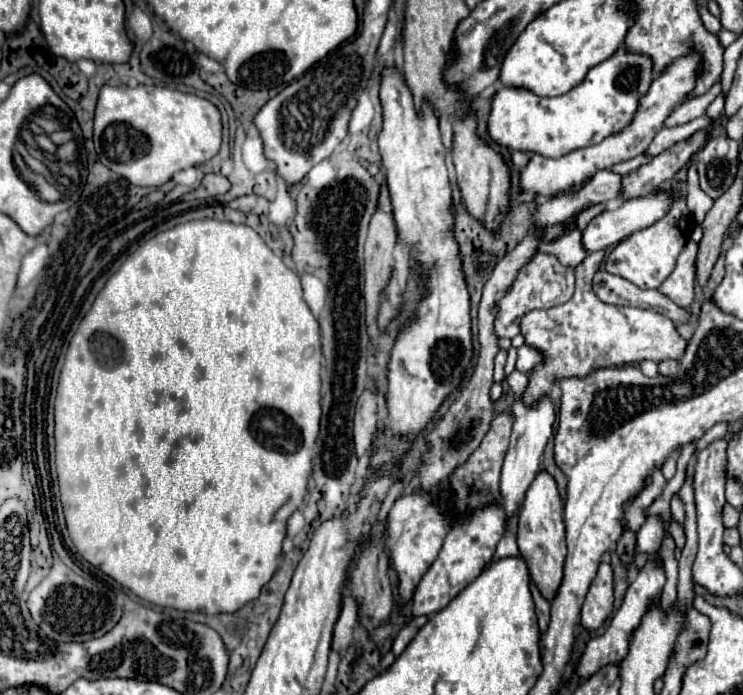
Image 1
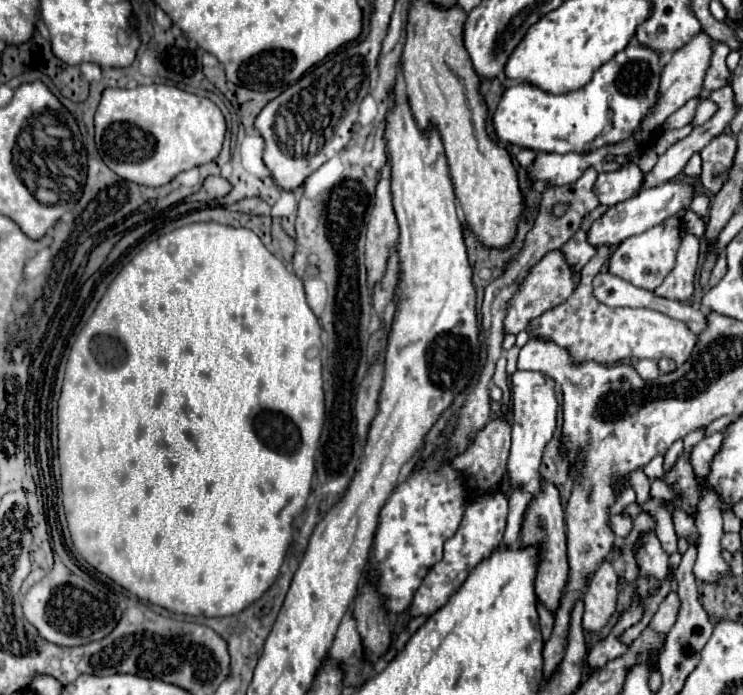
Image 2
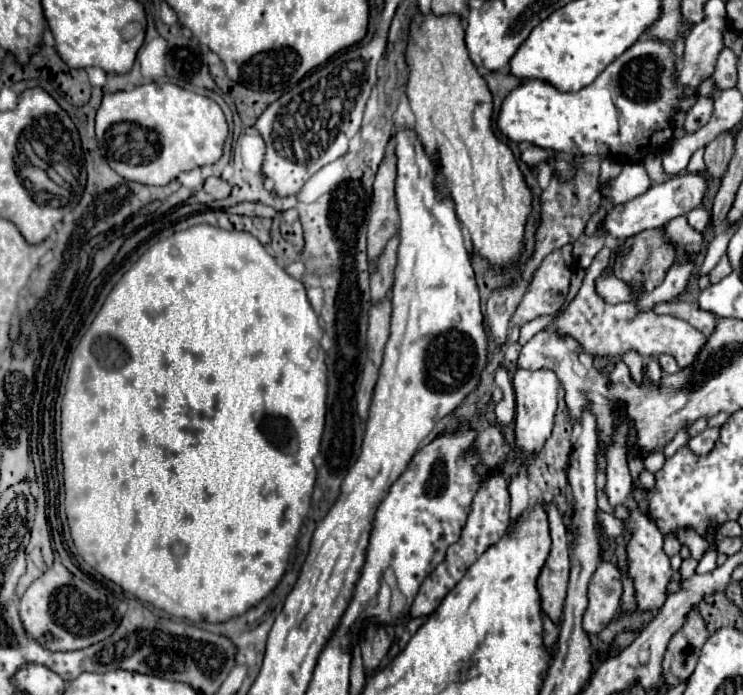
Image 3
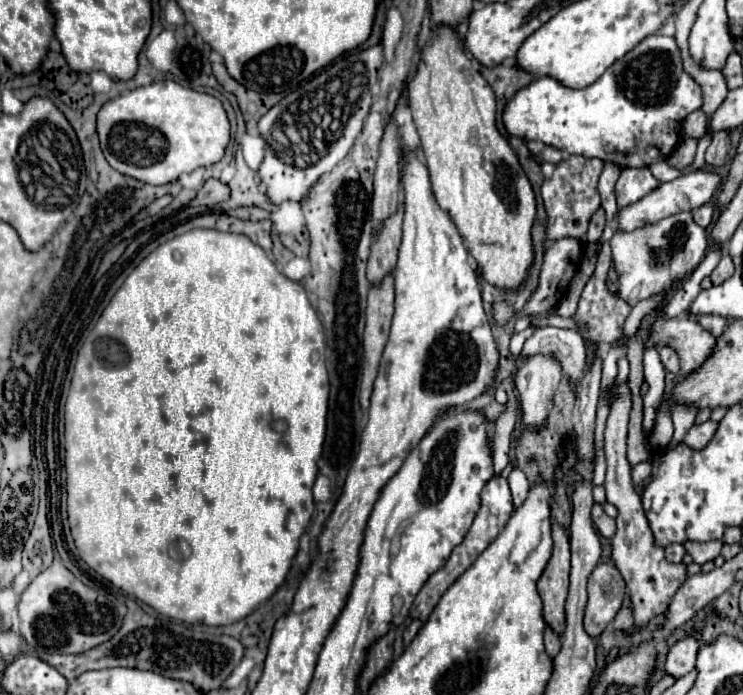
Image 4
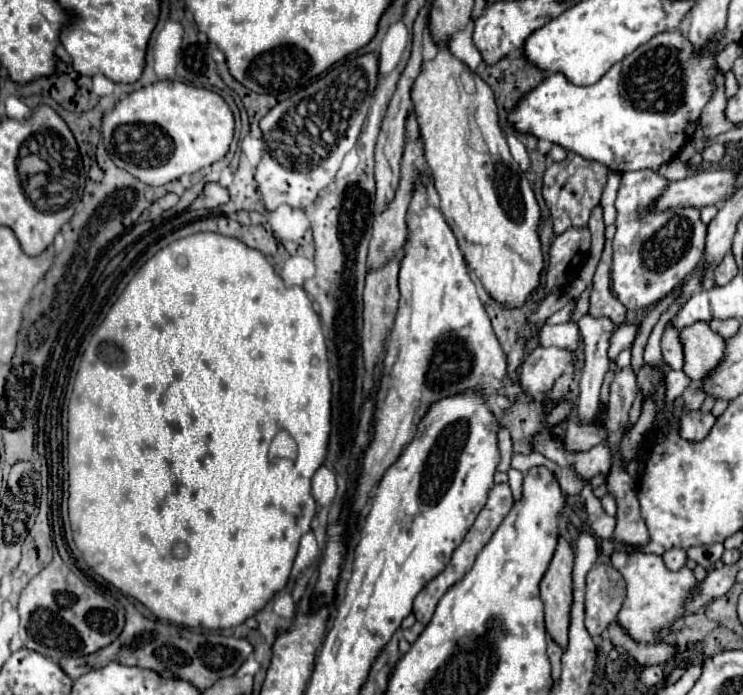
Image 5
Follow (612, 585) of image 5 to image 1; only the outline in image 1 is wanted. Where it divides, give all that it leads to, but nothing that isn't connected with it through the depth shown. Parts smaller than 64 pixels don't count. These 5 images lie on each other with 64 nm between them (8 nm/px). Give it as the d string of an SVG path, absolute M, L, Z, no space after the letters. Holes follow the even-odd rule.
M608 562L598 566L596 578L590 584L582 606L582 626L588 630L596 630L604 624L608 614L612 612L614 590L612 590L612 568Z

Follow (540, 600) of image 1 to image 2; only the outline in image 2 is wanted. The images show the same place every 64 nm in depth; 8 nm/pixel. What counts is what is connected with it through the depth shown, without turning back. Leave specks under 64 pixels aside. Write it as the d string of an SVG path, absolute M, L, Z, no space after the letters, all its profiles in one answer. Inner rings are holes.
M538 602L538 614L540 614L542 636L544 636L544 640L548 640L550 634L552 634L552 626L554 626L554 614L542 602Z

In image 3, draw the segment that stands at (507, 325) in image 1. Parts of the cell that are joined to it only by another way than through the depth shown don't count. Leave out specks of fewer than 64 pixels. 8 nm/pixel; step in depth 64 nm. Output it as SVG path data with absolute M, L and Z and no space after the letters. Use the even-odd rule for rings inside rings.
M566 244L562 246L560 250L554 250L552 254L548 254L542 264L538 266L538 270L534 272L532 280L530 280L530 286L524 294L524 298L520 300L516 312L512 314L510 322L516 324L516 326L524 326L526 322L538 318L538 316L546 316L546 314L556 314L560 310L560 306L564 304L566 300L566 294L568 294L568 288L570 288L570 276L572 276L572 268L576 266L576 260L572 256L572 246Z

